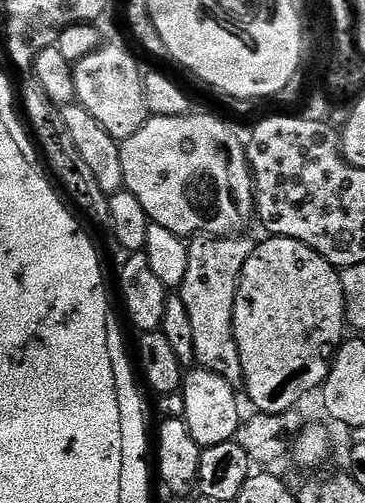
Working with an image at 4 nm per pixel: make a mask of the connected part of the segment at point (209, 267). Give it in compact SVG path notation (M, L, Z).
M197 236L189 242L187 276L179 287L179 296L187 304L187 316L191 316L191 329L195 335L196 365L210 370L223 380L237 384L243 379L243 364L239 356L239 344L235 340L233 313L237 281L241 278L243 264L251 256L255 242L249 236Z

